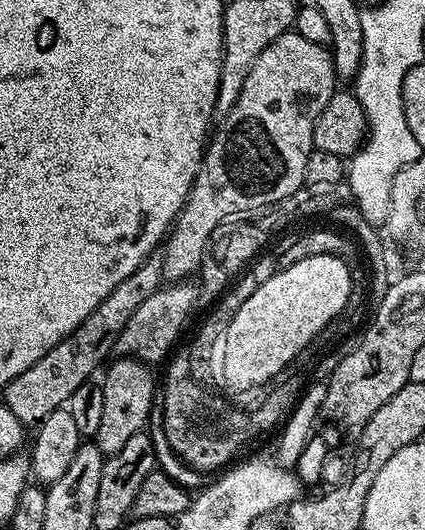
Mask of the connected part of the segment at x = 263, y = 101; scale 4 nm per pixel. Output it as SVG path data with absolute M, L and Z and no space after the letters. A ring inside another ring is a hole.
M288 32L277 36L277 40L253 60L253 68L249 68L249 76L245 76L237 104L233 104L228 114L222 115L219 131L217 126L210 135L193 188L165 239L161 250L164 279L187 280L195 276L191 274L198 272L203 258L205 262L213 232L221 223L236 216L250 215L247 214L250 210L259 210L274 202L286 203L293 192L305 185L305 164L309 164L315 144L315 125L336 89L335 65L330 49L321 44L309 44L309 40L300 34Z

